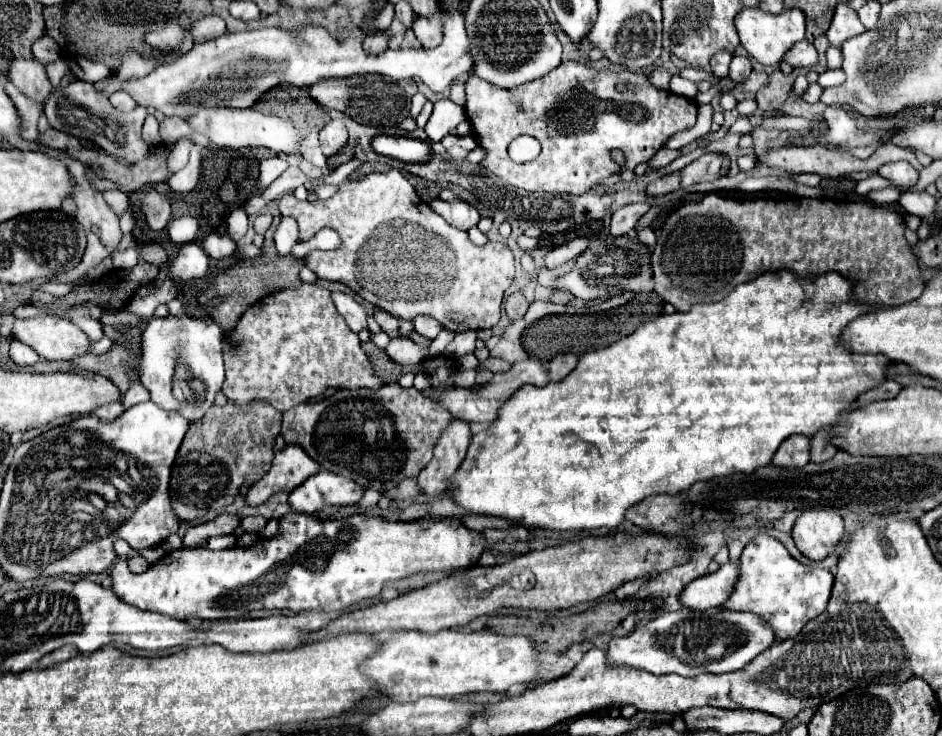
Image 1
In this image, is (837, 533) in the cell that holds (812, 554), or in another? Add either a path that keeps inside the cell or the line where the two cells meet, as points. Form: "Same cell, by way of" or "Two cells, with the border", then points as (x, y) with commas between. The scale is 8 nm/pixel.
Same cell, by way of (809, 551), (811, 542)

